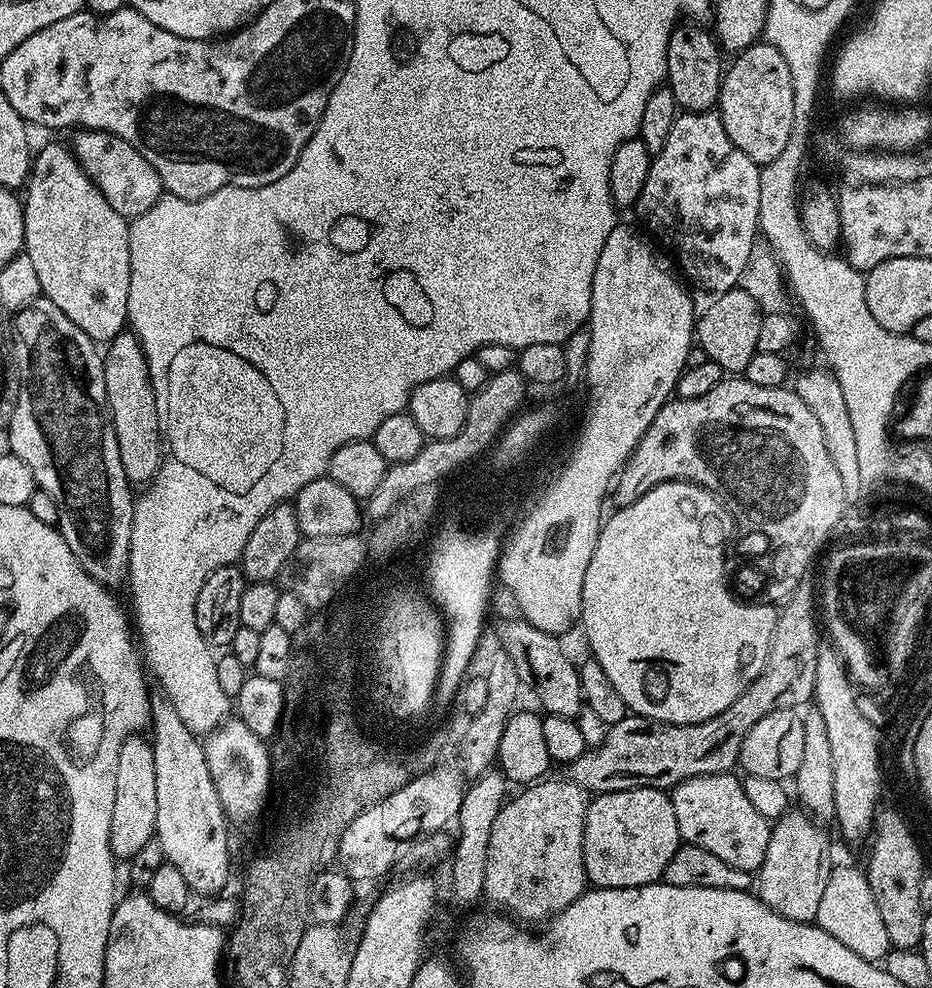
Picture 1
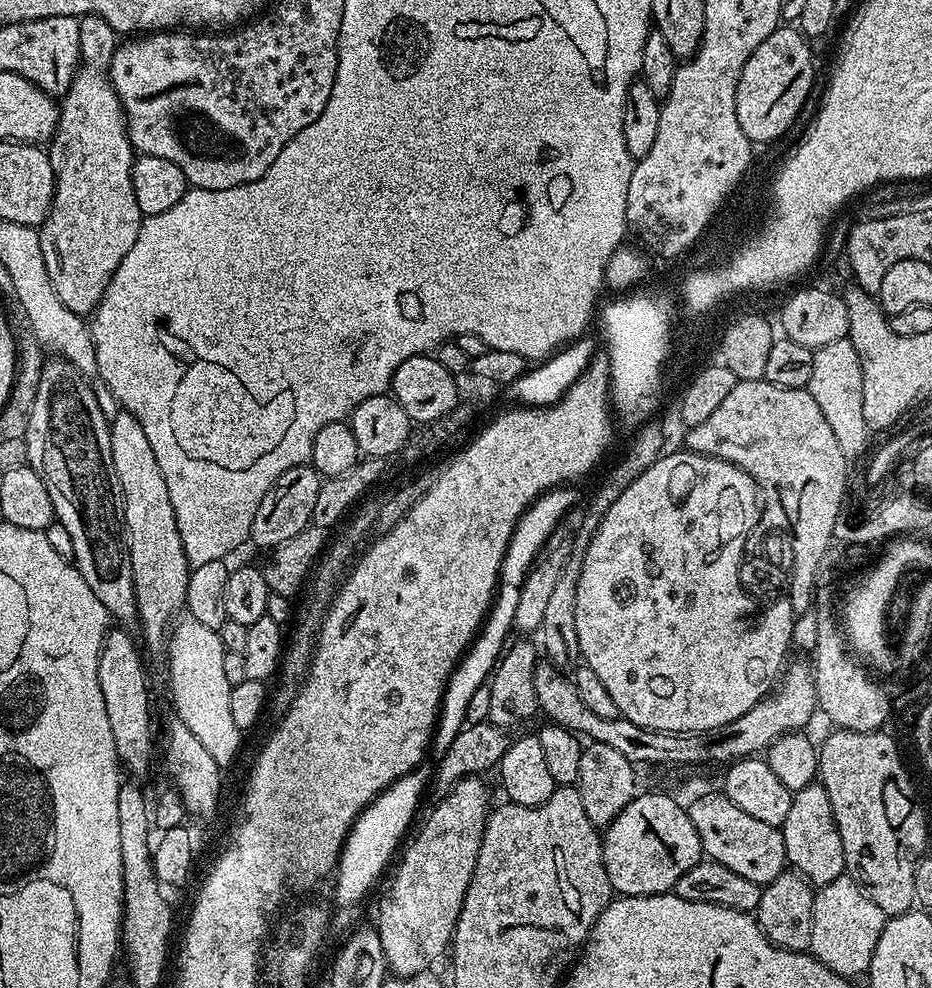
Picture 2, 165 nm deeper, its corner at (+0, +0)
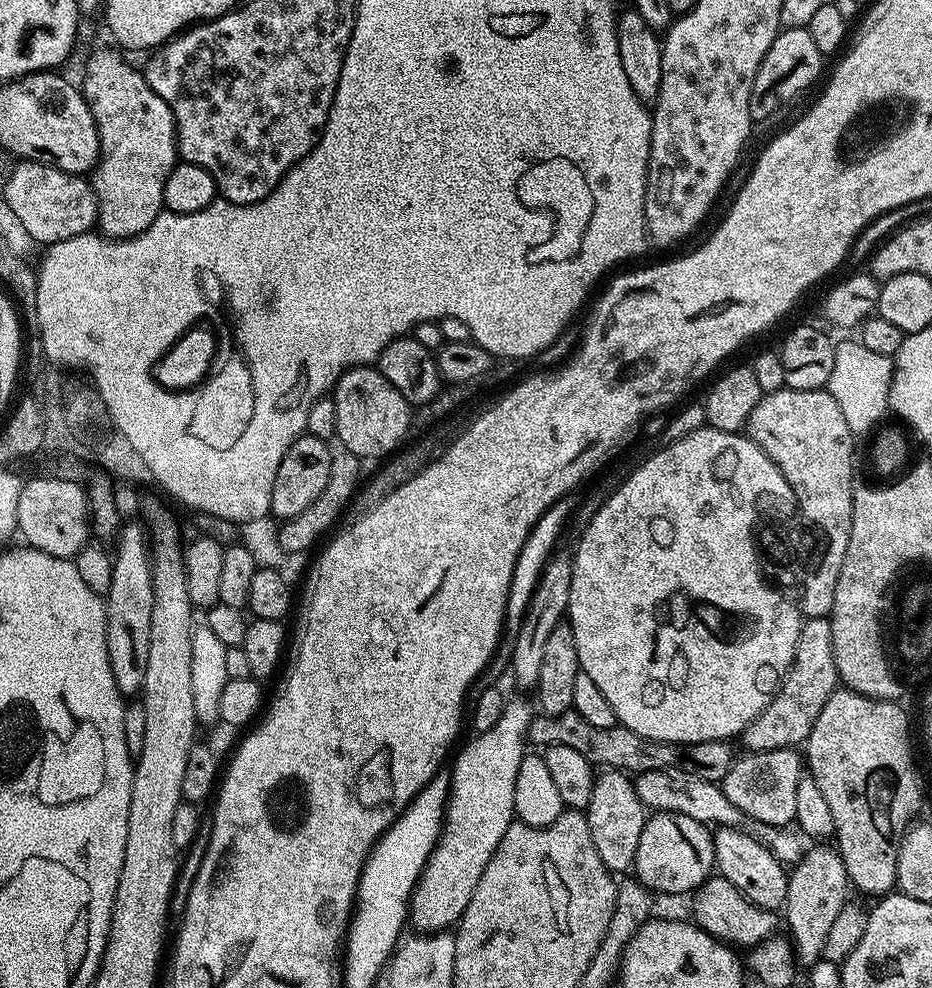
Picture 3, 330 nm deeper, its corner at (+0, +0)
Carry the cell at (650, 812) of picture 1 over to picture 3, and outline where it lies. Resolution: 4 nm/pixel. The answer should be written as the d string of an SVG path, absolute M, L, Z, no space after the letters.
M652 812L647 817L632 868L635 879L653 893L680 896L683 892L695 893L696 889L713 875L716 851L712 832L694 818L677 812Z

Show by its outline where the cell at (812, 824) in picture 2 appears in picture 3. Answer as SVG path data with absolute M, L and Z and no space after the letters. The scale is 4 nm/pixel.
M824 842L817 843L816 848L809 847L797 864L791 865L788 872L788 889L782 909L782 916L788 919L787 935L792 947L796 949L799 965L810 968L824 955L826 938L830 938L830 928L839 912L849 903L850 881L846 866L839 851Z

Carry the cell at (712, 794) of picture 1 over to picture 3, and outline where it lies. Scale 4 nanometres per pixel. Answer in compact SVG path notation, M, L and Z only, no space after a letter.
M737 826L717 827L712 832L712 841L716 851L715 867L719 875L725 876L730 883L738 886L738 890L742 890L742 894L746 894L750 902L763 908L783 909L788 889L788 872L785 865L778 858L774 858L772 851L761 840L750 835L743 827Z

